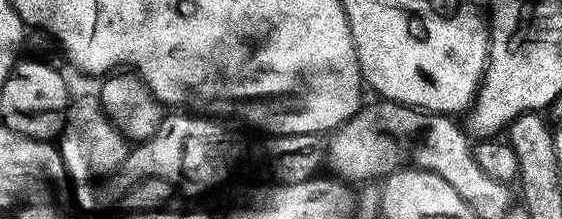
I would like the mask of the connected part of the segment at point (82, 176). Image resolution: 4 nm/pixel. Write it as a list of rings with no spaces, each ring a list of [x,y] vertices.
[[[95,94],[80,95],[77,99],[75,96],[69,102],[64,128],[61,129],[58,136],[58,152],[60,154],[60,161],[64,166],[64,174],[69,180],[73,179],[73,184],[79,185],[107,179],[109,175],[113,175],[124,164],[129,150],[130,144],[128,140],[124,138],[122,133],[118,133],[118,129],[108,120],[99,98]]]

